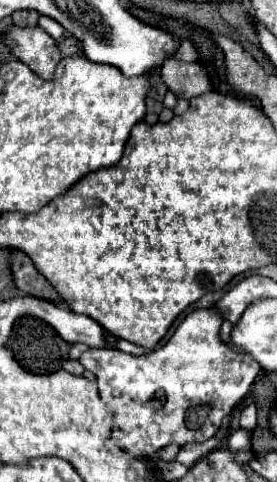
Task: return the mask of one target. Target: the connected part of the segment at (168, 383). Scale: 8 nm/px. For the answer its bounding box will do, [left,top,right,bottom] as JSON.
[79,308,261,456]

